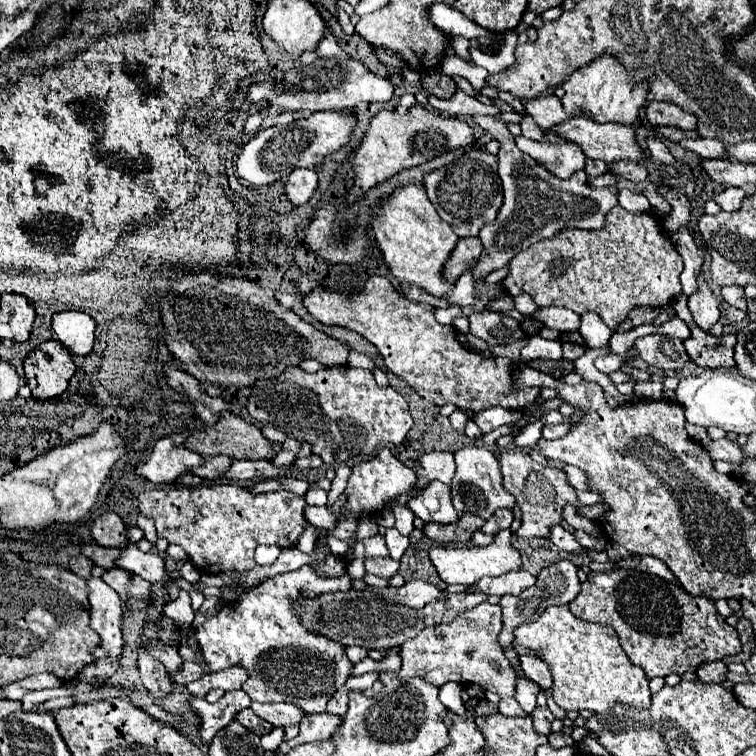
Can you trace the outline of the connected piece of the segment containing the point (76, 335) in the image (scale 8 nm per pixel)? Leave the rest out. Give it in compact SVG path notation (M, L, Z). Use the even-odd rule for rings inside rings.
M82 311L54 313L52 329L72 353L88 355L94 345L94 319Z

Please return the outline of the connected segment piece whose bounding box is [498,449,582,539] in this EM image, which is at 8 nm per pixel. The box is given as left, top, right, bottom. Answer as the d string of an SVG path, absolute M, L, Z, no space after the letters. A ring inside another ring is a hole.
M506 449L498 455L500 471L502 471L502 485L504 489L514 495L516 505L520 505L522 511L522 527L516 531L518 537L548 537L550 527L560 523L562 519L562 507L566 503L572 503L576 509L582 507L576 501L576 489L566 481L566 475L554 467L554 465L542 465L536 463L528 451L524 449Z

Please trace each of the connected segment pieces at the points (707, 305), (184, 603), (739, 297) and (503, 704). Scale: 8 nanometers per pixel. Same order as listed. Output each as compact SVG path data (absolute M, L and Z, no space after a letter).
M704 273L698 275L698 291L688 297L688 309L702 331L708 331L720 319L720 299L710 291Z
M180 591L180 599L176 603L167 604L164 608L164 614L174 620L179 630L189 629L195 616L190 604L189 594Z
M722 287L722 299L724 299L728 305L732 305L732 307L736 307L736 309L740 309L740 311L746 311L744 289L740 289L740 287Z
M500 699L498 703L498 711L502 715L516 715L516 717L526 717L526 713L522 711L522 707L518 705L516 699Z

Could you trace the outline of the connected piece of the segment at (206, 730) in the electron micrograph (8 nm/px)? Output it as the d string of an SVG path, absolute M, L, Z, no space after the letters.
M242 689L228 691L218 703L208 703L206 699L190 699L190 709L200 717L198 739L208 745L212 737L230 721L234 721L234 715L246 707L250 707L250 697Z

